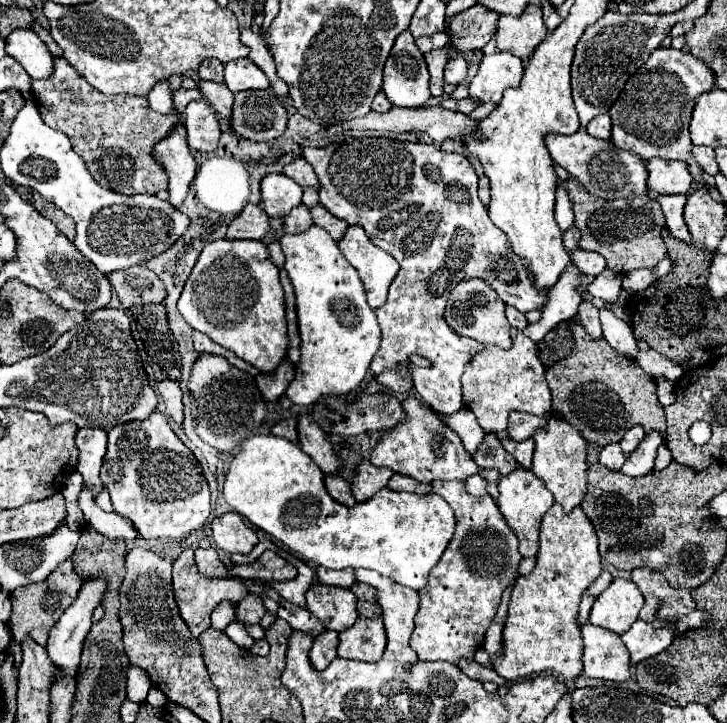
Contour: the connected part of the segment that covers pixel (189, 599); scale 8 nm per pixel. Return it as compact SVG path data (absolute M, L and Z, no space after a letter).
M188 548L184 550L178 560L174 562L174 570L172 570L172 582L174 582L174 596L176 596L176 604L178 610L184 618L184 622L188 624L192 636L200 636L206 628L210 628L210 612L218 606L220 600L232 600L232 602L240 602L246 594L248 588L244 586L242 580L236 578L210 578L204 576L194 560L194 552Z

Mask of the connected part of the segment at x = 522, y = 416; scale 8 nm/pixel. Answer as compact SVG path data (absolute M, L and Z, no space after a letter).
M512 412L508 420L508 436L512 440L526 440L530 438L538 428L546 426L544 416L526 414L526 412Z

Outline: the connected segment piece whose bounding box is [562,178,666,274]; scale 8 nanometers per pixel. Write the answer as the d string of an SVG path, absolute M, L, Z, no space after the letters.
M574 178L562 182L562 186L570 192L574 202L574 224L582 232L580 248L602 254L608 268L618 274L626 274L636 268L654 268L666 256L666 246L662 244L660 236L660 230L664 228L664 216L660 204L654 198L638 196L624 200L602 200L590 196L590 192Z

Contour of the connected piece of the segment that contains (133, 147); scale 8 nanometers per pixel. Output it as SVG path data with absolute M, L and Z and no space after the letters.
M54 56L52 76L32 80L32 94L42 120L70 138L74 152L84 160L88 172L102 188L128 196L166 190L166 174L152 158L152 146L174 126L174 118L154 112L146 96L106 96L90 88L62 56Z

